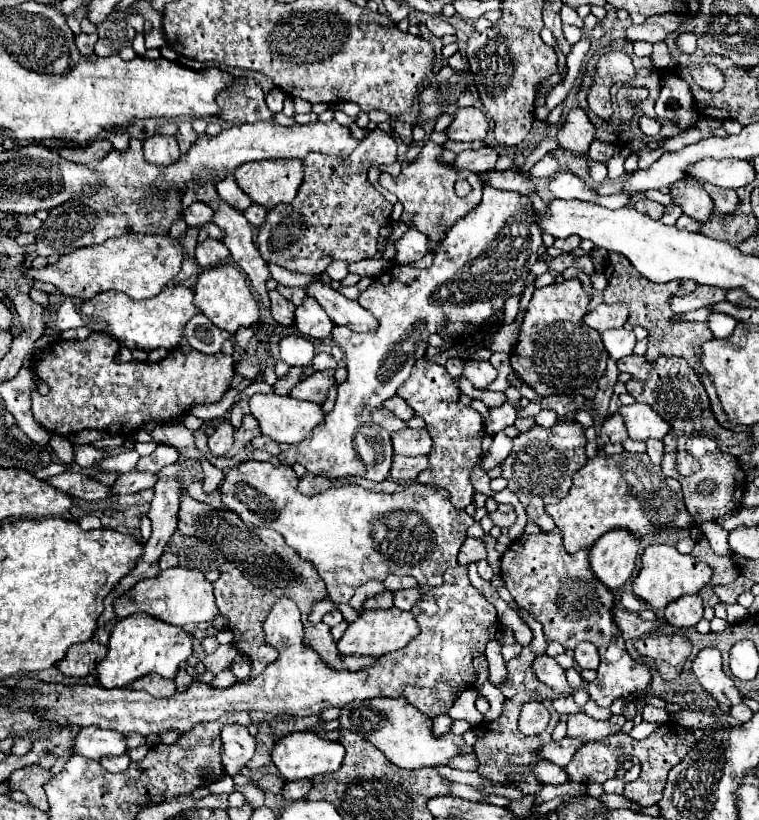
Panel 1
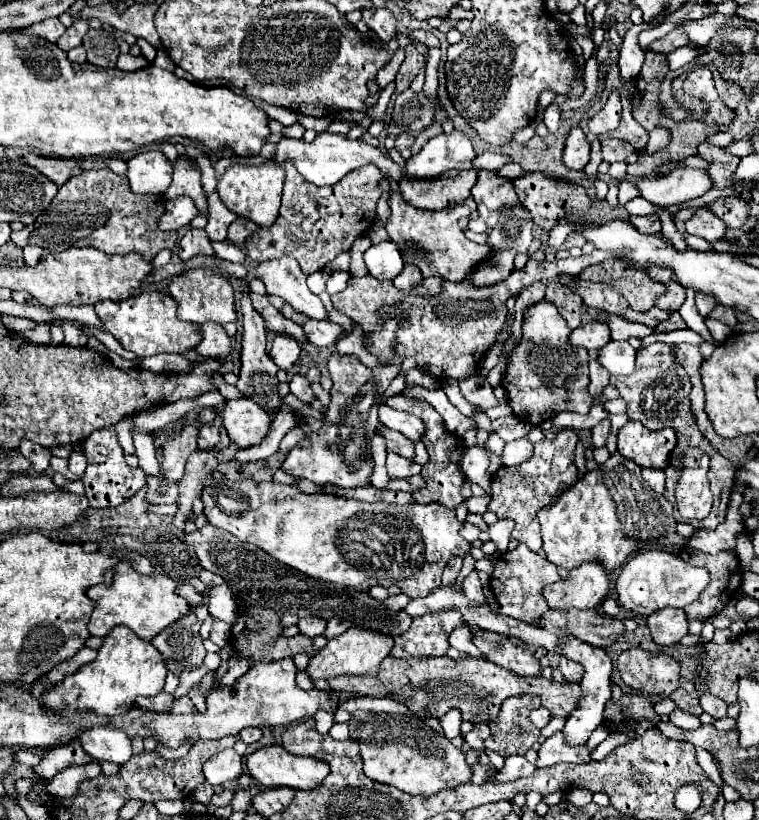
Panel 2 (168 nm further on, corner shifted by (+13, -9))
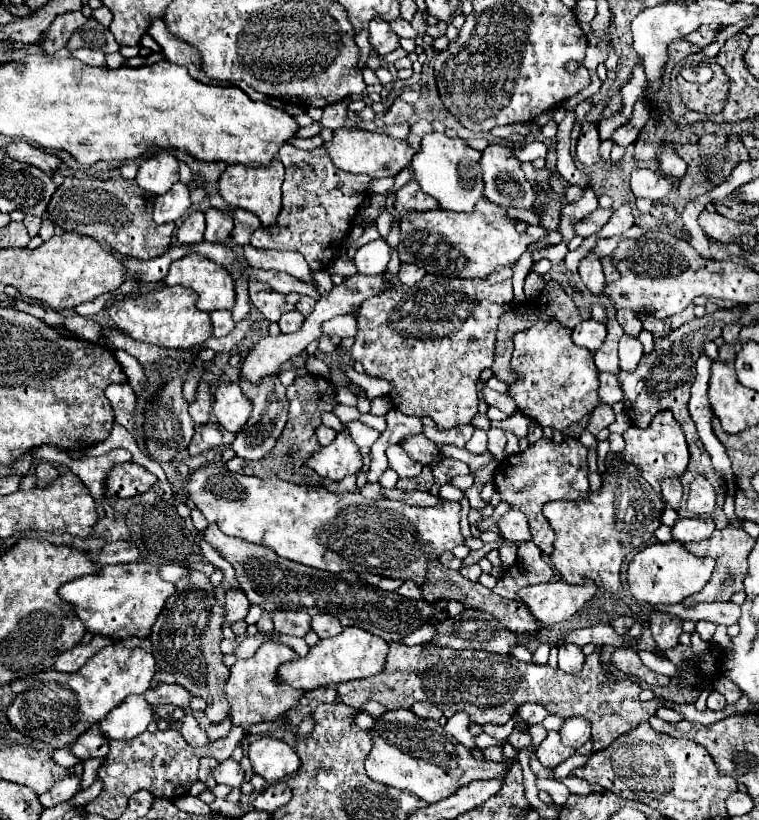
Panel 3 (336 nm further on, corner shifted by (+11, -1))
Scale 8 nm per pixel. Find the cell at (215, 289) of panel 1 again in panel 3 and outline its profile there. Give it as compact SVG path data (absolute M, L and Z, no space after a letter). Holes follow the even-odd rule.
M187 254L185 258L175 260L175 262L171 264L169 274L167 274L167 278L163 280L163 284L165 284L165 286L177 286L177 284L181 284L181 286L185 286L185 288L195 290L195 292L199 294L197 308L203 310L203 312L233 310L233 306L235 306L235 280L233 280L231 272L229 272L225 266L221 266L221 264L205 258L205 256L201 256L201 254Z

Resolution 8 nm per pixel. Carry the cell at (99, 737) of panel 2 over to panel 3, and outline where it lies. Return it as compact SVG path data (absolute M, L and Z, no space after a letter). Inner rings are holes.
M131 694L123 700L121 706L111 710L99 730L111 740L131 740L147 730L153 722L153 708L141 694Z

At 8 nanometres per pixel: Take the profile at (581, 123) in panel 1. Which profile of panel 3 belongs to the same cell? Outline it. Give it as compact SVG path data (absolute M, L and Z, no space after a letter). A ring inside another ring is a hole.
M585 122L581 128L581 136L577 142L577 158L581 164L585 166L593 166L597 162L601 162L599 156L599 132L597 132L597 124L595 122Z

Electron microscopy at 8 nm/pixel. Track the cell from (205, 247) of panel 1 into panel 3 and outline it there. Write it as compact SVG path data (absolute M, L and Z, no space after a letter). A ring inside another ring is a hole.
M191 212L183 224L177 230L177 238L181 244L195 244L203 240L205 232L205 214L203 212Z

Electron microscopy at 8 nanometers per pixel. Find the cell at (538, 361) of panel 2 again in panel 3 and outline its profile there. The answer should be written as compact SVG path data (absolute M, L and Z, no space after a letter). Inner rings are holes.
M543 320L535 322L529 330L515 332L515 350L511 364L519 374L519 380L509 386L509 394L515 398L519 410L539 426L553 428L557 432L563 432L583 416L591 414L591 410L595 410L595 406L599 404L599 380L591 352L595 352L603 344L605 336L605 324L595 320L583 320L573 328L573 332L563 328L559 322Z

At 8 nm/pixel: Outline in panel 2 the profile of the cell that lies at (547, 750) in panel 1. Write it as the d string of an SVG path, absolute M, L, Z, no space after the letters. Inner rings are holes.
M509 756L505 760L505 768L495 776L495 782L507 782L507 780L517 780L523 776L529 776L537 770L535 764L527 762L525 756Z

